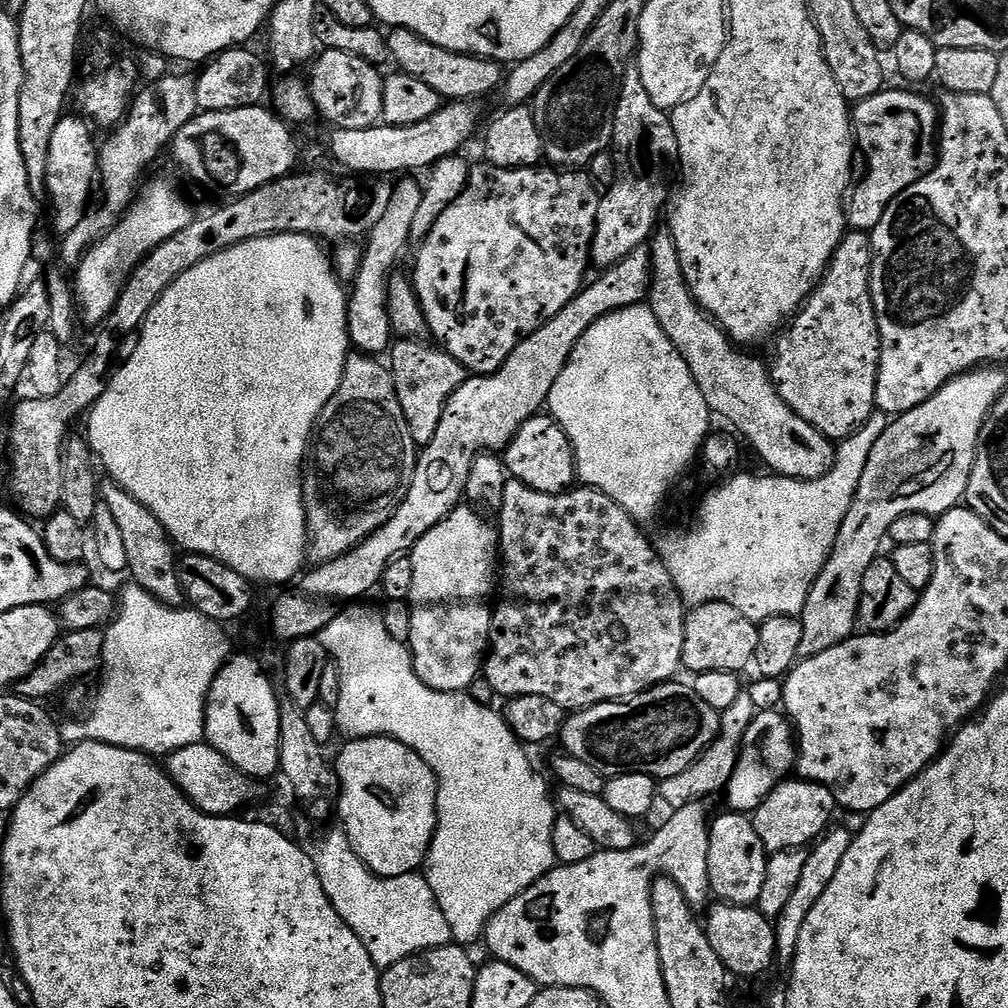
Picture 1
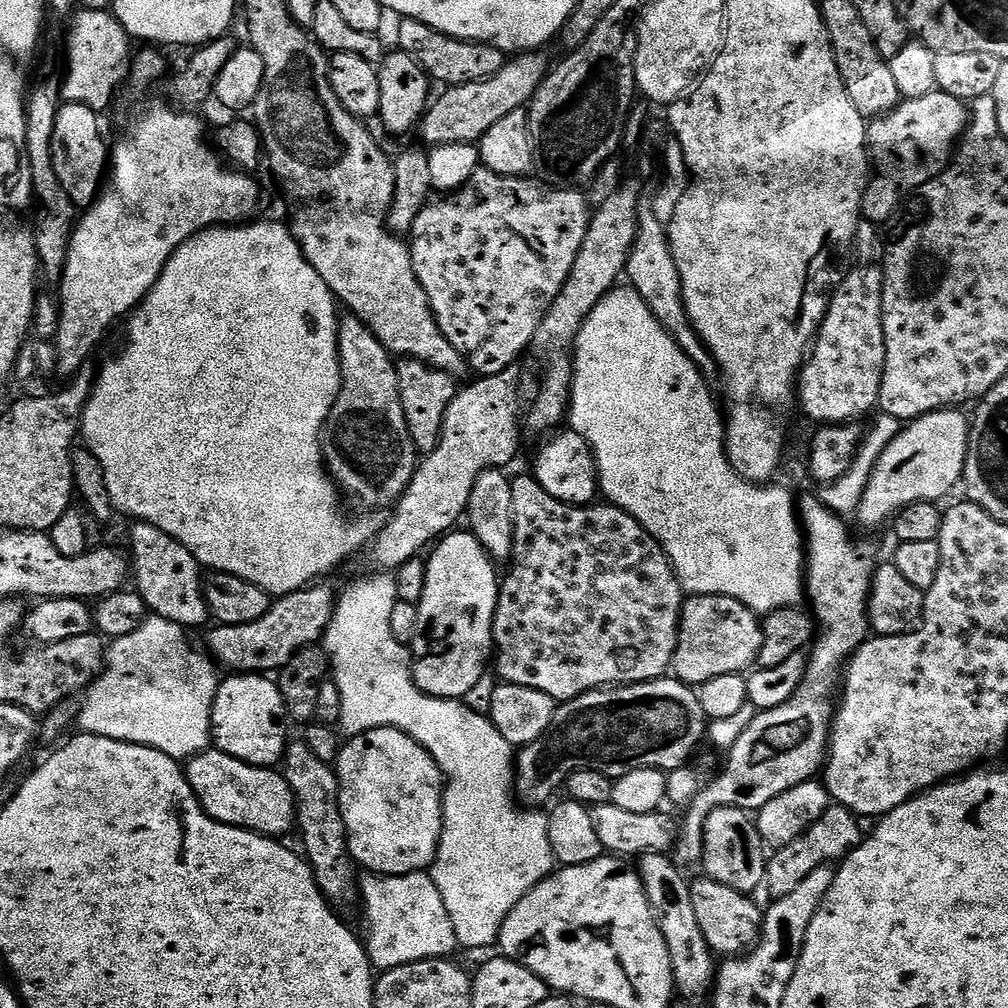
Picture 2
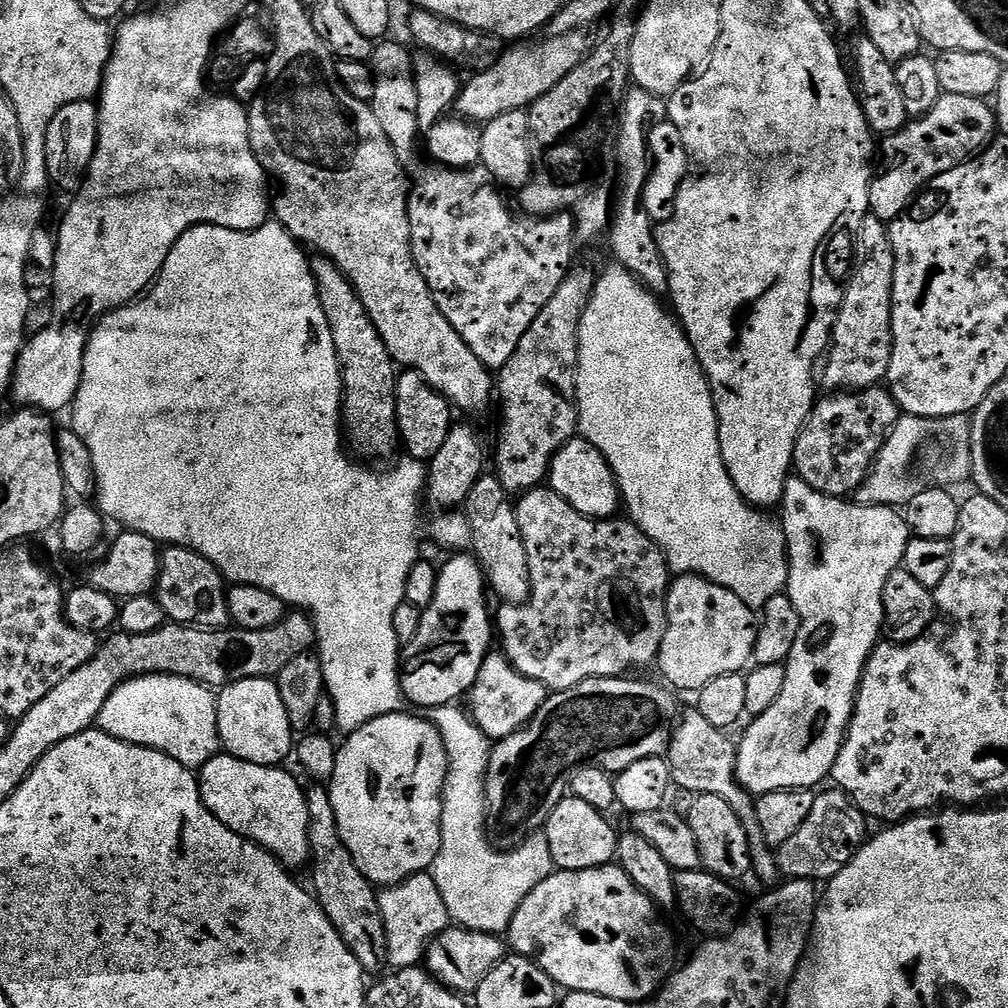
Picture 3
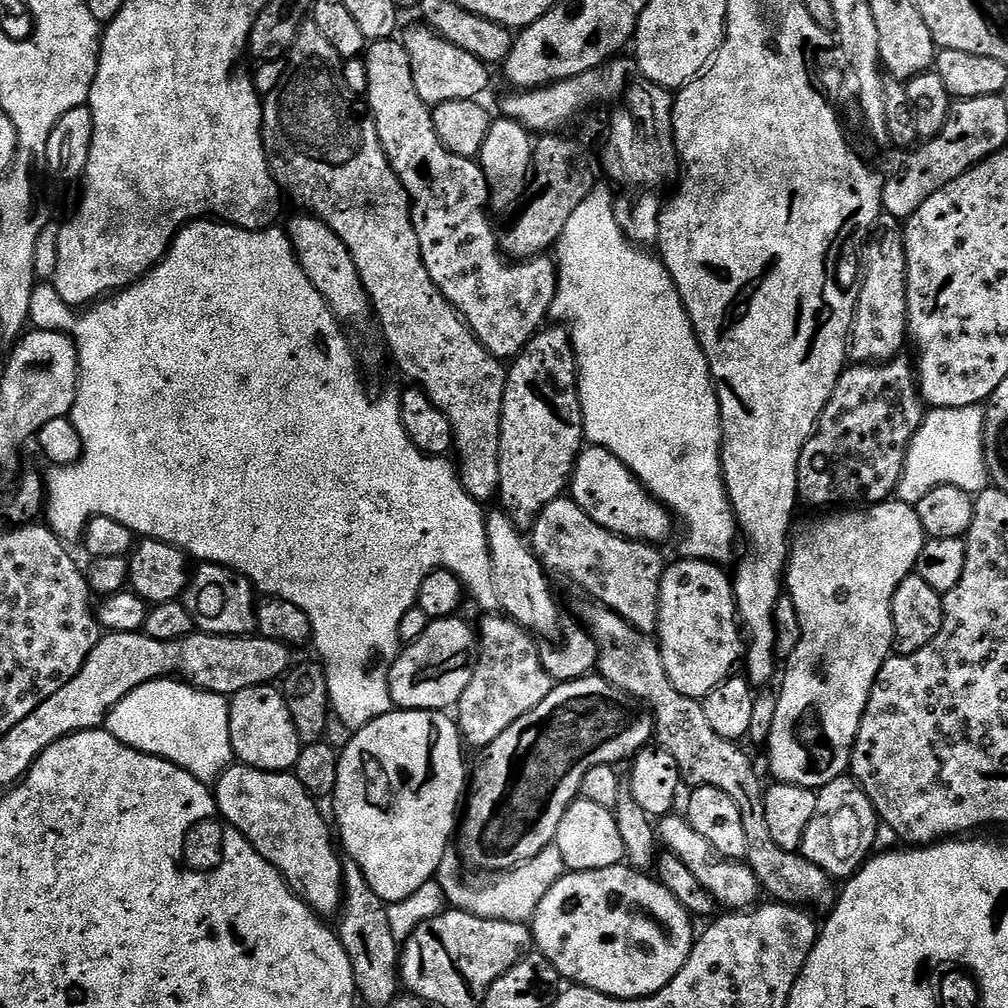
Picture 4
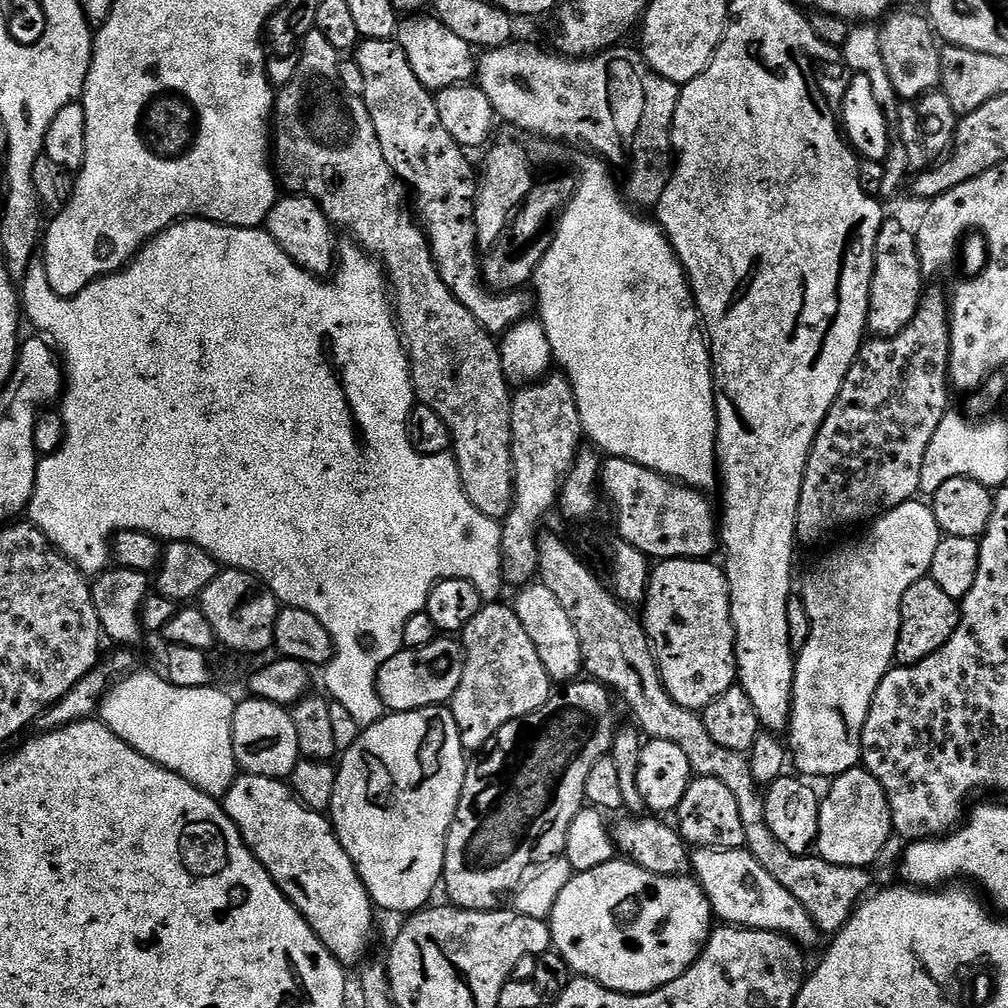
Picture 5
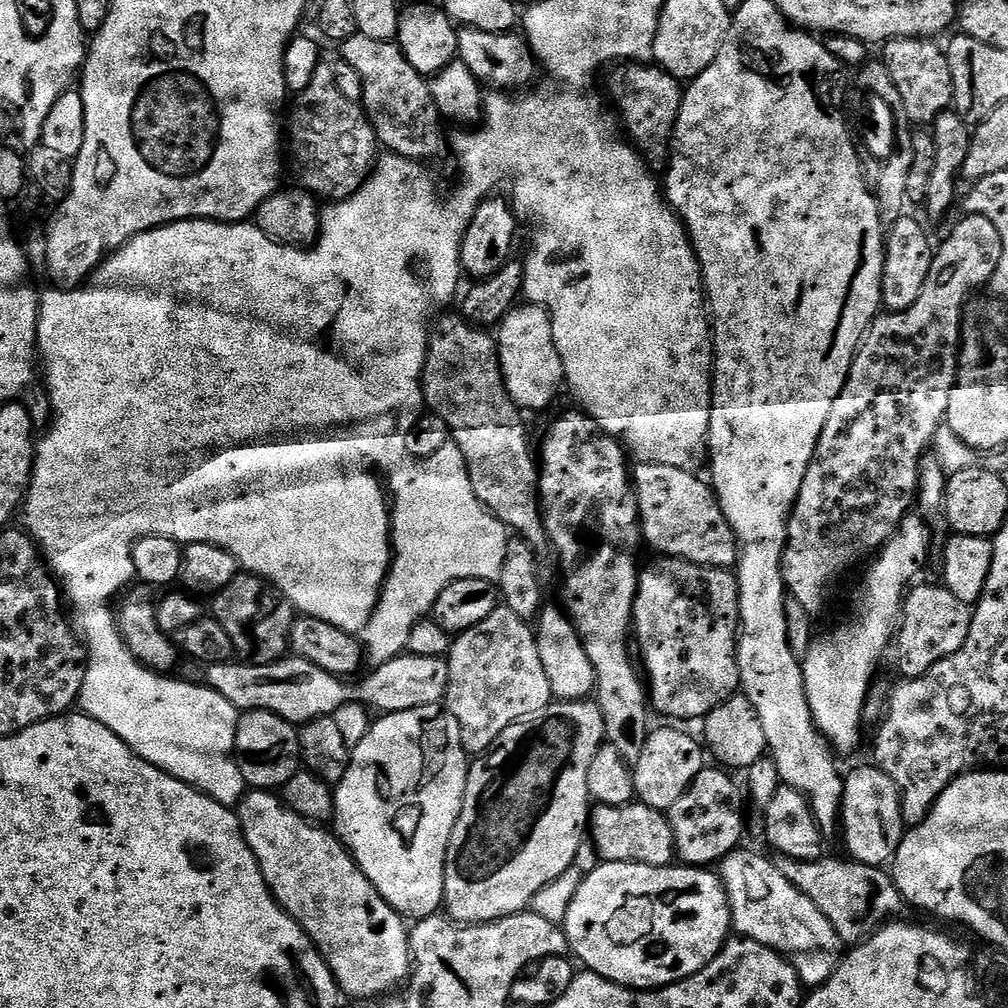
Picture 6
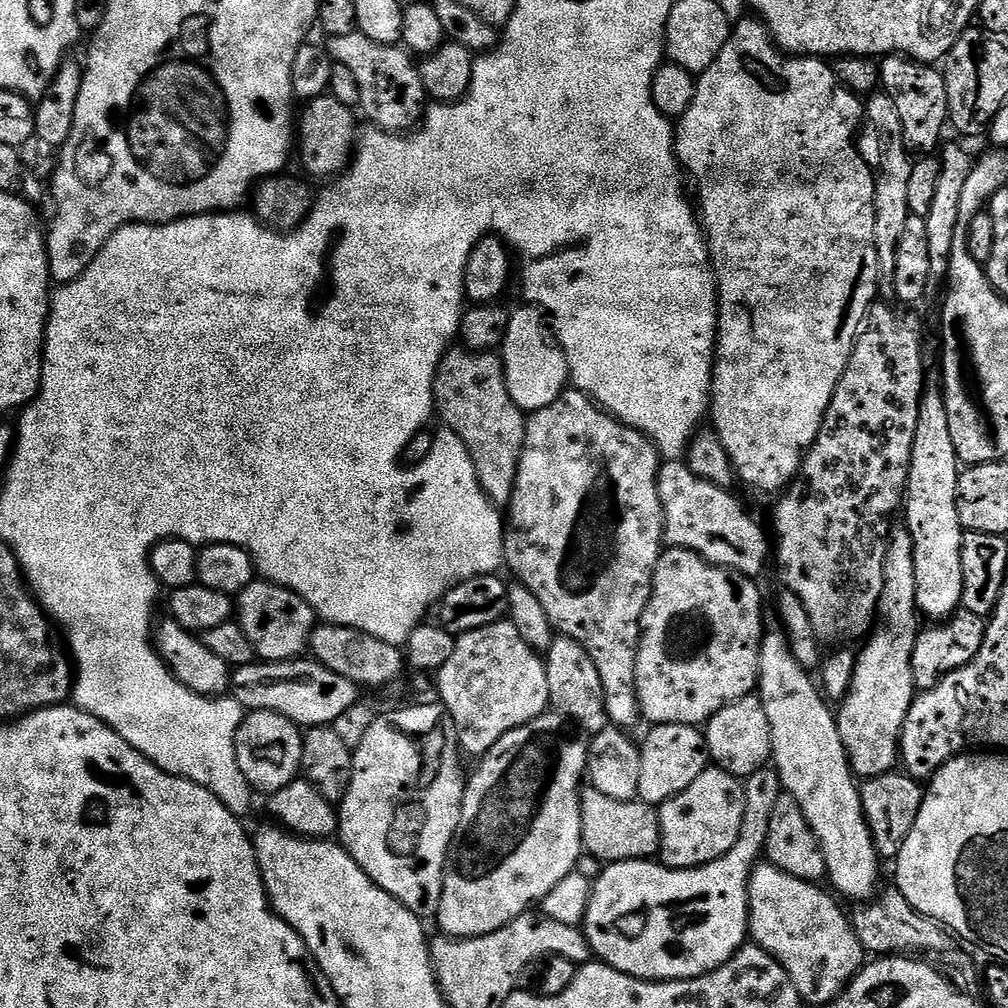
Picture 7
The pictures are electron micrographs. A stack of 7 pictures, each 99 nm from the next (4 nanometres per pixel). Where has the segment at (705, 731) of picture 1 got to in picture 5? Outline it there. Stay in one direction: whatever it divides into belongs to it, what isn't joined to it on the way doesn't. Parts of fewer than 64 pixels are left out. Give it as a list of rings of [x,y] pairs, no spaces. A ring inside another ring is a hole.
[[[595,682],[580,683],[569,683],[563,690],[557,691],[541,708],[534,710],[534,714],[526,714],[514,722],[506,722],[506,726],[502,726],[502,730],[498,730],[498,734],[493,738],[492,743],[484,745],[479,754],[473,755],[468,760],[468,769],[462,782],[462,798],[458,802],[454,822],[448,831],[446,854],[444,855],[444,875],[442,877],[442,888],[448,891],[448,896],[452,899],[449,901],[455,907],[478,910],[479,912],[490,912],[501,907],[502,900],[500,900],[500,896],[506,895],[508,891],[509,895],[513,890],[520,887],[522,881],[529,875],[528,867],[531,866],[532,860],[536,863],[536,866],[543,866],[565,851],[571,823],[574,822],[575,816],[586,804],[584,799],[586,774],[590,774],[590,766],[594,766],[594,762],[598,762],[602,757],[611,753],[612,743],[618,731],[616,708],[612,705],[612,700],[614,701],[613,693],[603,684]]]

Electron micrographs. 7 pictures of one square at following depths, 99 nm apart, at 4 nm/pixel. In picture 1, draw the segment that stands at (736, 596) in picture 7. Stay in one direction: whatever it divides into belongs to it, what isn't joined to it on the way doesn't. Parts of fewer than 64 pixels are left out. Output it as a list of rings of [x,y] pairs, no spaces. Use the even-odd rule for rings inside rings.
[[[710,602],[687,613],[684,622],[682,665],[692,674],[710,670],[743,673],[743,668],[753,663],[758,650],[758,627],[742,610],[722,602]]]

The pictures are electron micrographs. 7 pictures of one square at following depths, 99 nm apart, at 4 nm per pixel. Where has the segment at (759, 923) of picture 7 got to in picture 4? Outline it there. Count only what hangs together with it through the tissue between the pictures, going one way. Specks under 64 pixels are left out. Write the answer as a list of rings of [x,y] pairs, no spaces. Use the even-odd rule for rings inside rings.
[[[669,814],[659,821],[659,843],[667,851],[682,858],[682,862],[686,862],[690,874],[698,878],[700,885],[716,899],[717,905],[724,907],[725,904],[728,910],[747,910],[753,907],[761,899],[759,896],[762,896],[762,889],[747,862],[717,858],[710,842],[706,842],[706,838],[702,838],[702,834],[698,834],[698,830],[694,830],[694,826],[690,826],[683,815],[676,815]]]

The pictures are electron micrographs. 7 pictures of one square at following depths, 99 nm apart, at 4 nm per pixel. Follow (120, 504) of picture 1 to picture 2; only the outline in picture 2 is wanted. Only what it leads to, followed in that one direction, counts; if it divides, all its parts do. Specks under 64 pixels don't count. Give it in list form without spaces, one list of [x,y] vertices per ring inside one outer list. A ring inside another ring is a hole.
[[[135,521],[131,526],[129,553],[134,588],[143,598],[147,611],[153,616],[178,623],[185,630],[203,629],[210,617],[204,601],[201,561],[195,560],[182,542],[158,530],[158,526],[140,521]]]

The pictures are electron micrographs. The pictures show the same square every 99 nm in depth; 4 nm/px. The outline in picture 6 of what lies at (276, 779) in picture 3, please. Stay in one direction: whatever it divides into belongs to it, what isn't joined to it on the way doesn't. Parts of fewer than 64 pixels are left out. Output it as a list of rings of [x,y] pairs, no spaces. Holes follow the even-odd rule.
[[[272,790],[249,791],[238,805],[238,815],[240,818],[240,828],[244,831],[248,849],[254,854],[254,858],[260,867],[260,873],[264,875],[264,881],[268,883],[268,889],[270,889],[272,896],[278,901],[280,907],[283,908],[285,912],[289,912],[289,914],[299,922],[304,933],[311,938],[312,945],[320,951],[320,956],[324,959],[326,966],[332,972],[332,977],[336,980],[337,989],[339,989],[343,995],[345,992],[346,995],[353,996],[356,1000],[372,1000],[375,996],[386,995],[391,988],[398,987],[397,989],[399,989],[401,985],[407,981],[412,970],[412,951],[408,949],[409,925],[406,923],[405,917],[401,916],[399,912],[395,912],[395,910],[384,901],[382,894],[378,894],[376,887],[362,874],[362,870],[357,866],[356,861],[353,860],[347,848],[340,843],[339,839],[337,839],[329,829],[329,833],[324,829],[327,827],[302,818],[293,808],[288,807],[283,799]]]

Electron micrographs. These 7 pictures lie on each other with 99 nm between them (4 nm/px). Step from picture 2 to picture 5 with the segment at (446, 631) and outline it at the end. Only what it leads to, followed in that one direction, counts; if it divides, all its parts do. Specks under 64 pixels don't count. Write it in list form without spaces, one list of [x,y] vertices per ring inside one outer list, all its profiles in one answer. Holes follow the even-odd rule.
[[[438,638],[421,648],[404,648],[376,675],[376,692],[389,713],[444,706],[458,690],[464,669],[464,646],[456,638]]]

